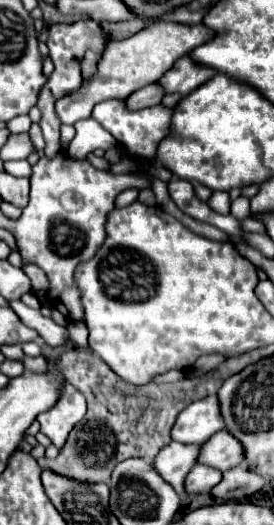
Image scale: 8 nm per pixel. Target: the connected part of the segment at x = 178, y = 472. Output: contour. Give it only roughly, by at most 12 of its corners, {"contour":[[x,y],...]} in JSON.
{"contour":[[172,441],[154,467],[186,499],[184,479],[198,463],[200,445]]}

